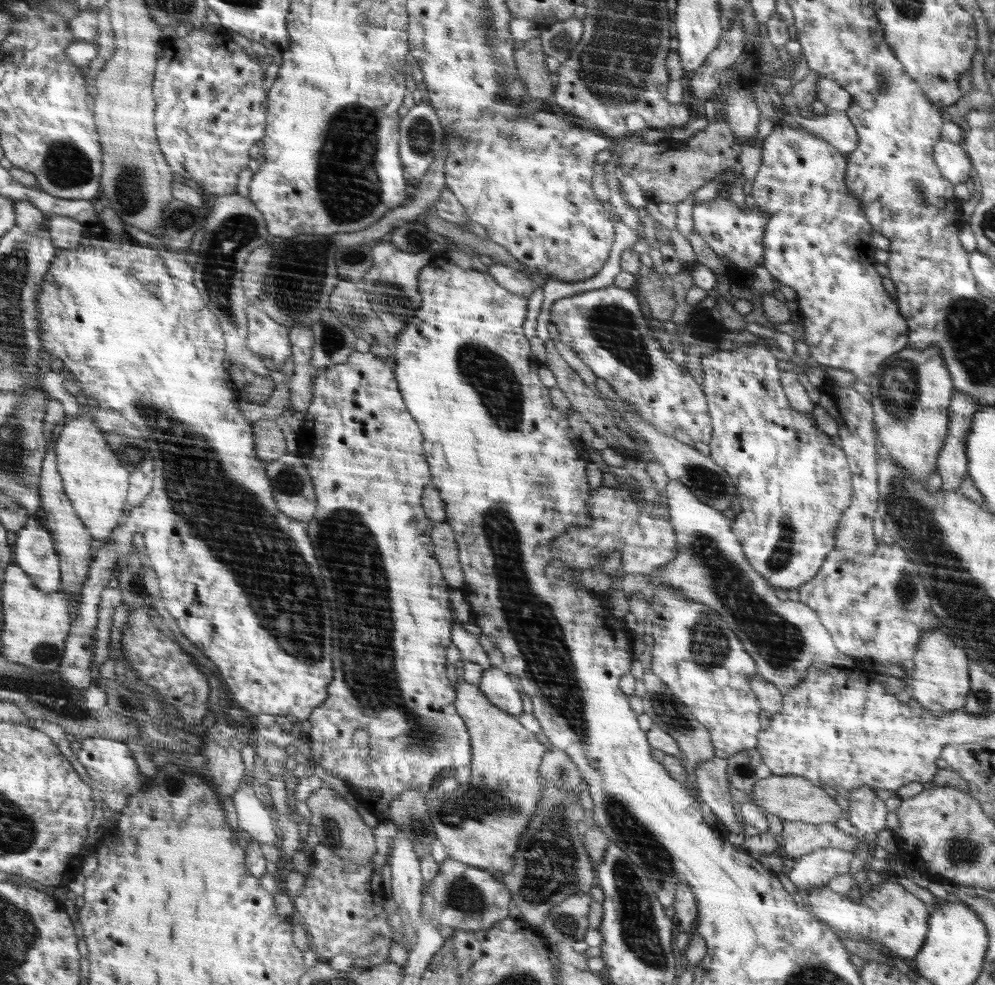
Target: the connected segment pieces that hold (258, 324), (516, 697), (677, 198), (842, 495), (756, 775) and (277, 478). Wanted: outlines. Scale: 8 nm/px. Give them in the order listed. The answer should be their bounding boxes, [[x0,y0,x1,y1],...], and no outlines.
[[245,305,293,368],[478,664,523,715],[618,119,743,205],[701,341,853,591],[726,748,773,797],[266,452,317,522]]

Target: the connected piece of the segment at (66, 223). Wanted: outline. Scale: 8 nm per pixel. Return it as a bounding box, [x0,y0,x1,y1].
[49,215,85,252]

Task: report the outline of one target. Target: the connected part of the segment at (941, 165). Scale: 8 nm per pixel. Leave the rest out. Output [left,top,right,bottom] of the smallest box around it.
[933,140,973,185]

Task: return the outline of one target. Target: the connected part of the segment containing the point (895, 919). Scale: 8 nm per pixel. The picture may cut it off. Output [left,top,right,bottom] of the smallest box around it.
[807,874,931,963]

